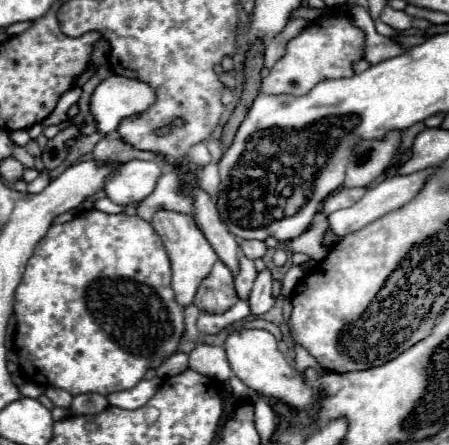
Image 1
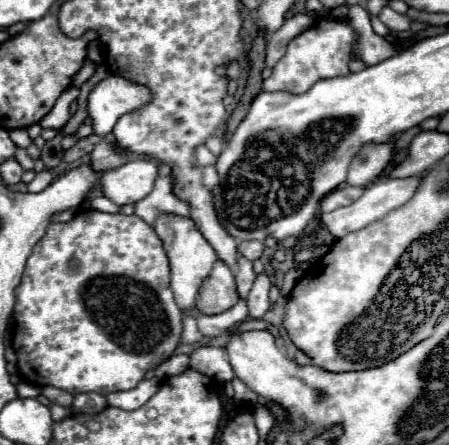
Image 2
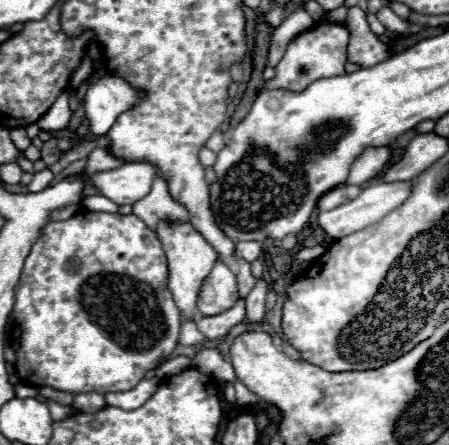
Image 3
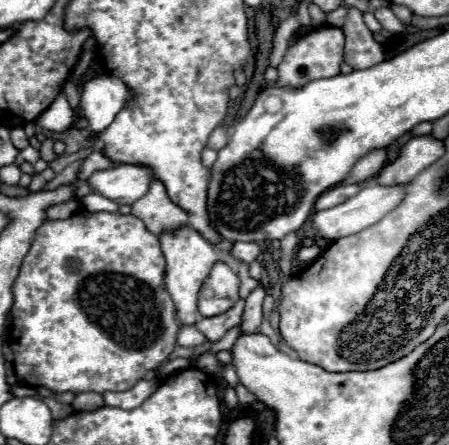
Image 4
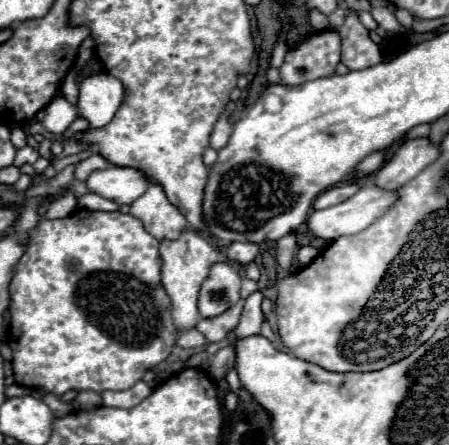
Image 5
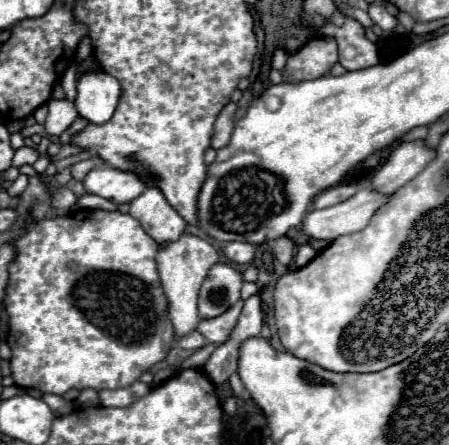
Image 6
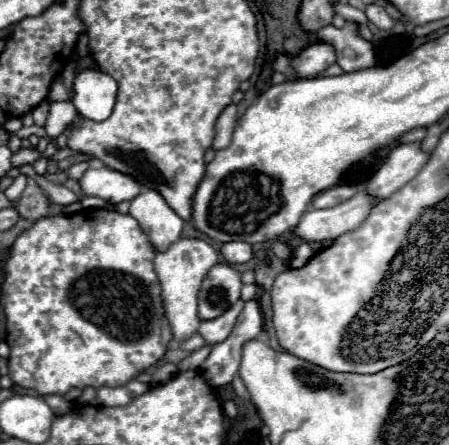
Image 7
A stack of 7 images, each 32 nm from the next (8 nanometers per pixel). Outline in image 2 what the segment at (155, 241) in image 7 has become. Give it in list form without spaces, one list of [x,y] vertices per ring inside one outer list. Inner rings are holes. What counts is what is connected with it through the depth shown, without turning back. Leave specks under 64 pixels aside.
[[[160,174],[154,182],[154,190],[138,200],[134,204],[134,214],[140,216],[146,224],[154,226],[156,218],[160,214],[174,214],[174,216],[188,216],[190,208],[182,200],[176,200],[172,196],[172,176],[170,174]]]

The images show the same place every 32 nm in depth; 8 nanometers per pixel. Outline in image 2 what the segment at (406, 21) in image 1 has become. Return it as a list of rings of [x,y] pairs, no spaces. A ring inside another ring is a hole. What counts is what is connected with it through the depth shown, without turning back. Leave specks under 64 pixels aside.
[[[384,6],[378,14],[378,18],[392,30],[392,32],[404,32],[410,28],[410,18],[394,12],[390,6]]]

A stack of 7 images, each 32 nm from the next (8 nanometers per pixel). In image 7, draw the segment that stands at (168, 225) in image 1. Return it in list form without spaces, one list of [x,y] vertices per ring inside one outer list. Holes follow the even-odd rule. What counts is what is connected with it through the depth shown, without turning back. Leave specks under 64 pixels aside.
[[[198,238],[178,240],[176,244],[170,244],[170,248],[166,252],[156,254],[154,270],[156,270],[156,274],[160,278],[160,286],[162,286],[162,306],[164,306],[164,314],[170,322],[172,336],[176,342],[184,342],[192,334],[196,334],[196,330],[200,326],[200,318],[198,318],[198,310],[196,310],[198,290],[200,290],[204,276],[216,262],[218,262],[216,250],[208,242],[198,240]]]

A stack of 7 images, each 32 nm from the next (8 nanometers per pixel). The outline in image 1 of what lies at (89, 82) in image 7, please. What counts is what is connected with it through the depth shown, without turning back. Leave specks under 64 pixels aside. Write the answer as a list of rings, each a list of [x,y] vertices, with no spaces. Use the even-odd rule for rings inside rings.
[[[110,76],[102,80],[90,96],[90,112],[96,118],[96,130],[112,136],[124,116],[148,110],[156,102],[152,88],[140,80]]]

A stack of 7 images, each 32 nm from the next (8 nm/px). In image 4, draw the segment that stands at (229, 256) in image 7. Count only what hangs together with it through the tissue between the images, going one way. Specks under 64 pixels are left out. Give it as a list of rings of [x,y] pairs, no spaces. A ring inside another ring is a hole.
[[[234,242],[230,254],[246,264],[250,264],[252,260],[256,260],[256,256],[260,254],[260,246],[256,242]]]

